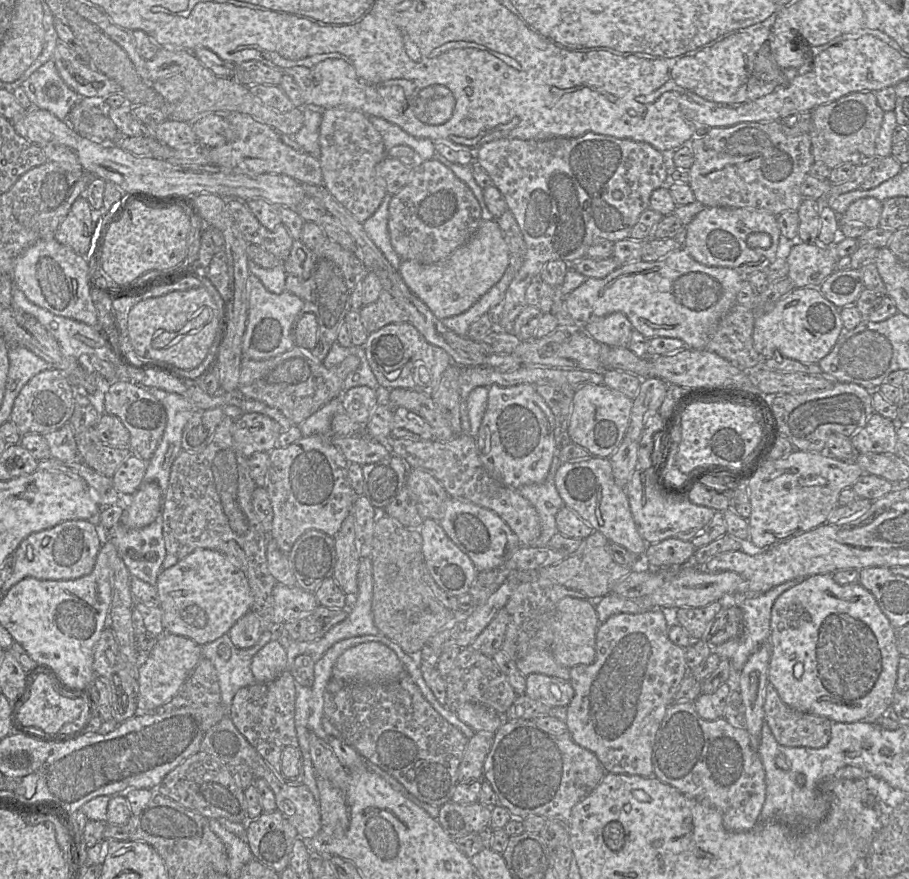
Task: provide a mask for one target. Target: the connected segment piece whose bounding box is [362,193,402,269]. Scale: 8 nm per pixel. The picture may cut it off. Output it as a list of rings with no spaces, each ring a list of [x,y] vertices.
[[[387,193],[376,212],[362,224],[368,236],[380,249],[389,264],[397,269],[402,262],[402,259],[391,244],[388,230],[389,204],[391,198],[392,195]]]

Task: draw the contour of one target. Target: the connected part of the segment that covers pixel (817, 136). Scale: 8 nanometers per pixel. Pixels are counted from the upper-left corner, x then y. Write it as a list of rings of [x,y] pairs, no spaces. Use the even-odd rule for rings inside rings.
[[[854,92],[816,107],[811,112],[812,128],[808,133],[815,163],[822,163],[832,169],[845,163],[856,166],[878,157],[876,140],[884,113],[874,92]]]

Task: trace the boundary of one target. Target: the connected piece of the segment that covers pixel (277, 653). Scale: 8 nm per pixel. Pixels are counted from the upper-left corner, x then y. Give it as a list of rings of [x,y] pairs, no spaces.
[[[271,640],[253,657],[251,671],[259,683],[271,682],[288,670],[288,658],[284,647]]]

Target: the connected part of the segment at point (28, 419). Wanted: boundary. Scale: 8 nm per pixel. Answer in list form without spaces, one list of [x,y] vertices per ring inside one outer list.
[[[52,368],[35,375],[21,389],[13,403],[9,421],[17,427],[20,436],[46,435],[69,423],[75,409],[75,387],[62,371]]]

